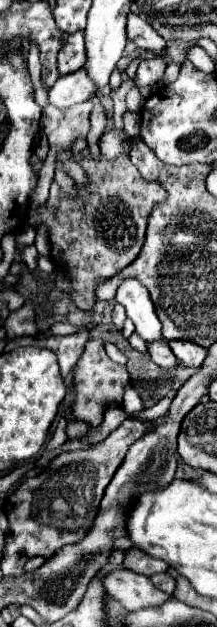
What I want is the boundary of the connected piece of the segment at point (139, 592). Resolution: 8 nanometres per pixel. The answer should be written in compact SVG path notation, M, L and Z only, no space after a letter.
M113 570L101 578L109 596L123 604L125 610L139 610L145 606L157 606L171 598L169 594L161 594L147 576L135 574L131 570Z

